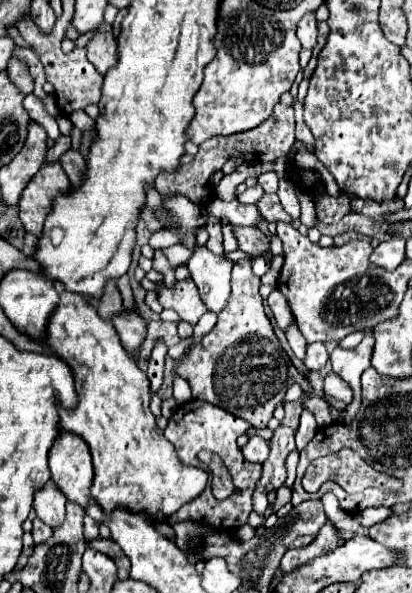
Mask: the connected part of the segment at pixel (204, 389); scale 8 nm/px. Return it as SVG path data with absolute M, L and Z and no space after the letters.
M238 260L232 270L232 296L226 310L218 316L216 326L182 356L176 374L190 384L196 400L216 404L230 414L240 416L254 428L266 428L274 408L284 402L290 384L298 382L306 392L312 392L312 386L282 350L272 324L264 314L258 288L260 278L254 276L250 260Z

